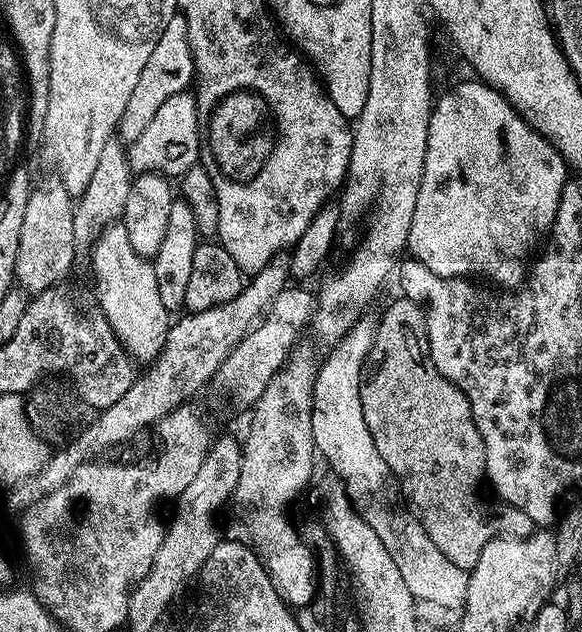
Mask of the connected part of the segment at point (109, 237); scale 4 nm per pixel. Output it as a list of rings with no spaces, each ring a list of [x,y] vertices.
[[[121,223],[104,226],[97,234],[97,240],[91,246],[93,253],[93,273],[97,276],[97,298],[96,304],[101,313],[111,323],[118,339],[123,343],[123,347],[128,351],[134,362],[152,363],[164,350],[164,343],[167,339],[171,326],[171,310],[163,307],[163,302],[159,299],[159,282],[155,279],[155,267],[152,260],[141,257],[138,252],[131,247],[130,236],[127,235],[127,227]]]

